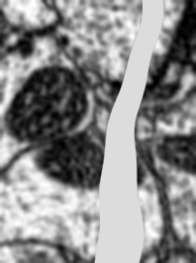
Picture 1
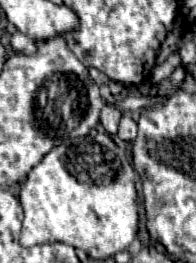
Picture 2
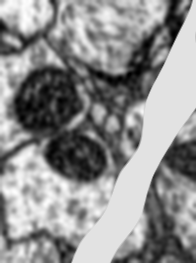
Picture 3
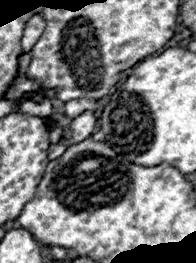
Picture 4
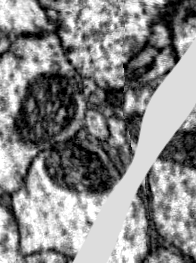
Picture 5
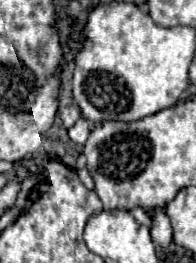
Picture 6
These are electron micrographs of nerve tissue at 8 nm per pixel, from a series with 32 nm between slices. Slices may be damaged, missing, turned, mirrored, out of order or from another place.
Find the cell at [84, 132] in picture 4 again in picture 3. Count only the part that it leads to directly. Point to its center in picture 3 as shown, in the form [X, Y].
[98, 113]

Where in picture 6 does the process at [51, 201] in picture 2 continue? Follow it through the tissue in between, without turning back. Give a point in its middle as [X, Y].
[127, 66]

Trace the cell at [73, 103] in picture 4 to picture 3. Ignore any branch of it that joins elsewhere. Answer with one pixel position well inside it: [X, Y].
[113, 125]

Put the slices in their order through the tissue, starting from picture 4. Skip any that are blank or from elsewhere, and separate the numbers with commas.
4, 5, 1, 2, 3, 6

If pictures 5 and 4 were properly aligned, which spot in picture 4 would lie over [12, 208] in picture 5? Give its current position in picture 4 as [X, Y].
[195, 170]

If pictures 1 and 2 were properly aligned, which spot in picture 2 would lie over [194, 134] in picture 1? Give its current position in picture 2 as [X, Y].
[178, 133]

